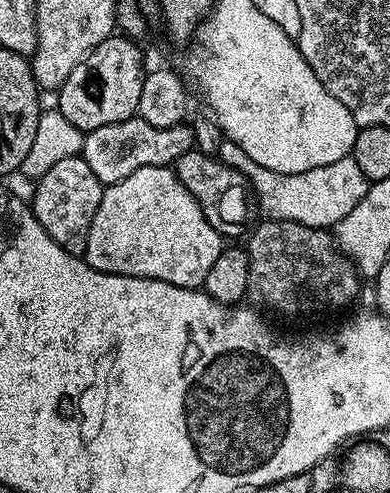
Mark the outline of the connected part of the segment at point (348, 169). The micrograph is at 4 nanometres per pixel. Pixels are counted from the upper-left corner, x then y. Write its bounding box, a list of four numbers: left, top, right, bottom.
[216,139,371,230]

